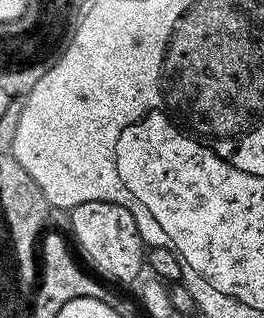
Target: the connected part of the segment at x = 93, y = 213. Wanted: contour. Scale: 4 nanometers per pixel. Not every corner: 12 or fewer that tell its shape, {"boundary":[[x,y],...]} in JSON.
{"boundary":[[128,207],[69,210],[77,252],[99,278],[130,285],[144,242]]}

